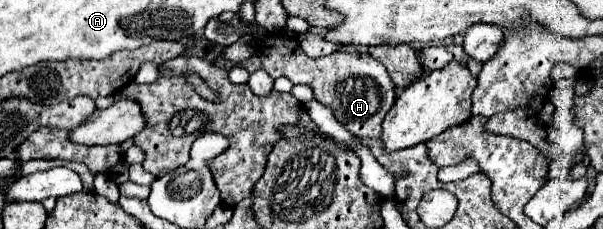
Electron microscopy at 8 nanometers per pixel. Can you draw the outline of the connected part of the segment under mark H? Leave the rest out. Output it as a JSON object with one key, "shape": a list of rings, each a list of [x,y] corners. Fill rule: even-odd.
{"shape":[[[279,32],[267,34],[261,42],[255,42],[255,56],[251,60],[245,60],[239,64],[253,70],[267,70],[271,78],[285,76],[293,84],[307,84],[315,92],[315,100],[329,106],[335,114],[335,118],[355,136],[359,138],[379,138],[381,136],[381,122],[389,108],[395,102],[395,88],[393,82],[383,66],[371,56],[357,56],[351,52],[345,54],[329,54],[325,58],[309,58],[301,52],[299,42],[291,38],[289,42],[283,42],[279,38]]]}

